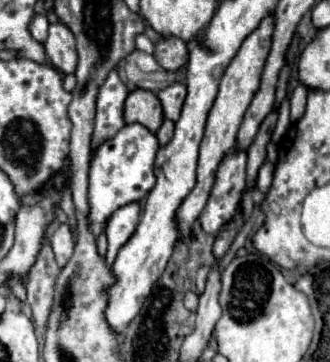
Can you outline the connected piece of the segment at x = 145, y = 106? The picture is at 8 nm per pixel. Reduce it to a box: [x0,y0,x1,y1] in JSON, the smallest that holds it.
[124,89,164,133]

